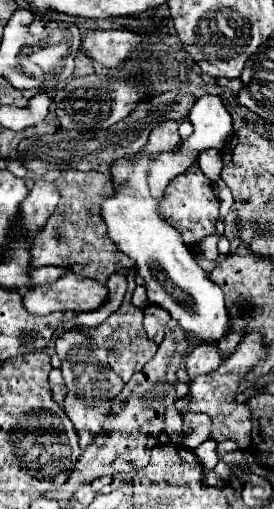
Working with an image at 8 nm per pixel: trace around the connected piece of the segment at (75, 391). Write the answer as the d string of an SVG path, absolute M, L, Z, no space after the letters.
M75 330L63 332L57 338L55 348L61 358L61 372L63 372L63 380L67 386L63 410L77 430L81 450L87 450L95 442L95 438L101 436L103 424L109 418L109 410L111 410L119 390L123 388L123 382L107 362L109 352L101 350L99 346L93 346L93 342L89 342L89 338L85 334L75 332Z

